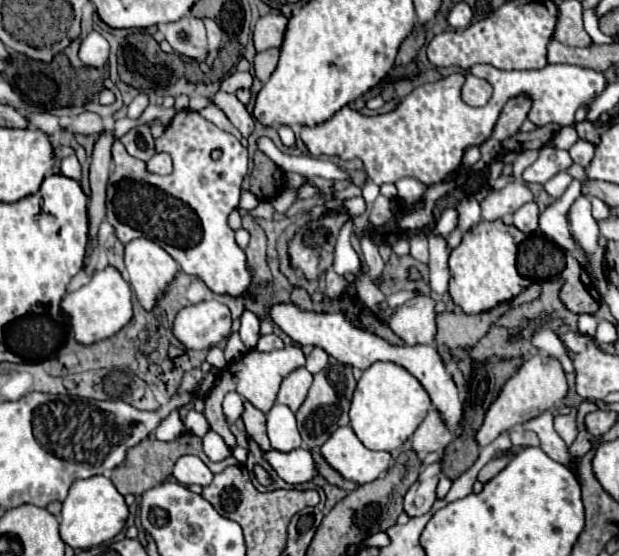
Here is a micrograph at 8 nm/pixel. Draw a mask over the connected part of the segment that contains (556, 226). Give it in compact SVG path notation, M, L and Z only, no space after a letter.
M574 179L574 181L570 183L570 187L566 189L566 193L564 193L558 201L554 201L552 205L548 205L548 207L540 213L540 221L538 221L540 231L542 231L546 237L554 239L554 241L556 241L562 249L566 249L566 251L574 251L572 235L570 235L570 231L568 231L566 213L568 213L572 201L574 201L576 197L580 197L580 193L582 193L582 185L580 185L578 179Z

